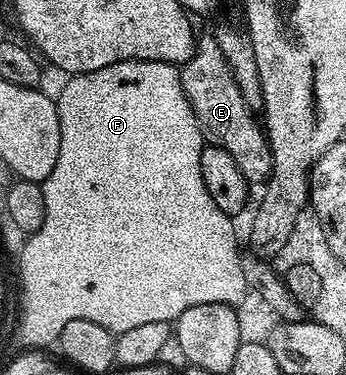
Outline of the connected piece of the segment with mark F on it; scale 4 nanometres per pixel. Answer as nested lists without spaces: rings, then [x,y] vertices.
[[[119,61],[118,63],[110,63],[110,67],[102,67],[93,73],[77,73],[69,76],[65,81],[68,82],[61,87],[60,97],[57,96],[55,98],[58,119],[60,120],[58,163],[54,163],[54,171],[50,171],[50,175],[42,183],[44,202],[46,203],[46,219],[42,219],[42,227],[38,227],[38,231],[25,240],[28,242],[25,243],[24,250],[20,253],[20,285],[24,288],[24,314],[20,317],[20,341],[24,344],[24,347],[27,347],[29,350],[44,351],[48,349],[47,345],[55,346],[60,340],[62,327],[66,327],[66,323],[70,323],[74,319],[90,319],[90,323],[98,323],[98,327],[106,327],[115,335],[122,331],[130,331],[134,327],[139,327],[145,323],[158,323],[159,321],[175,322],[176,318],[182,315],[182,311],[186,311],[190,307],[198,307],[198,303],[222,303],[223,305],[237,306],[245,294],[240,290],[240,281],[246,281],[241,265],[242,253],[240,253],[239,247],[236,246],[236,229],[232,226],[233,218],[229,214],[218,211],[218,206],[214,204],[214,199],[210,199],[210,195],[206,191],[206,183],[202,183],[200,160],[202,159],[202,151],[206,142],[204,136],[200,134],[194,111],[182,91],[179,68],[174,65],[168,65],[165,61]]]

